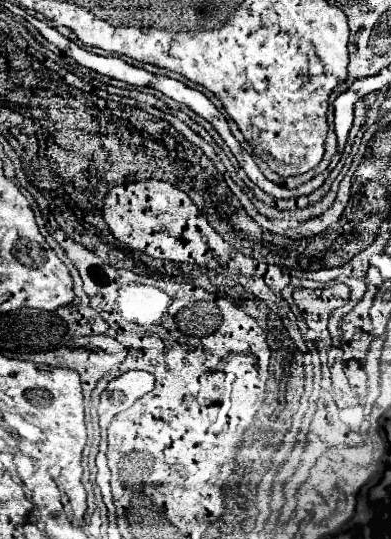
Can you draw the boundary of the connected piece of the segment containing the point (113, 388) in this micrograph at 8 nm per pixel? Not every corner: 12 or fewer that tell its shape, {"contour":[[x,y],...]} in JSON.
{"contour":[[127,371],[101,393],[101,403],[133,403],[155,387],[145,371]]}

